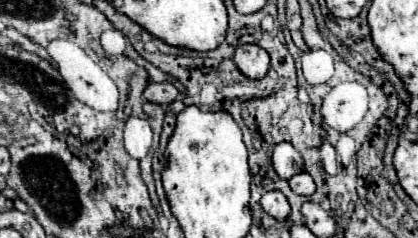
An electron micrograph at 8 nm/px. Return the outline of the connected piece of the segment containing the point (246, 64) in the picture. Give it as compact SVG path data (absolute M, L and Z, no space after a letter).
M238 45L234 63L248 79L262 79L270 69L270 57L258 45Z

